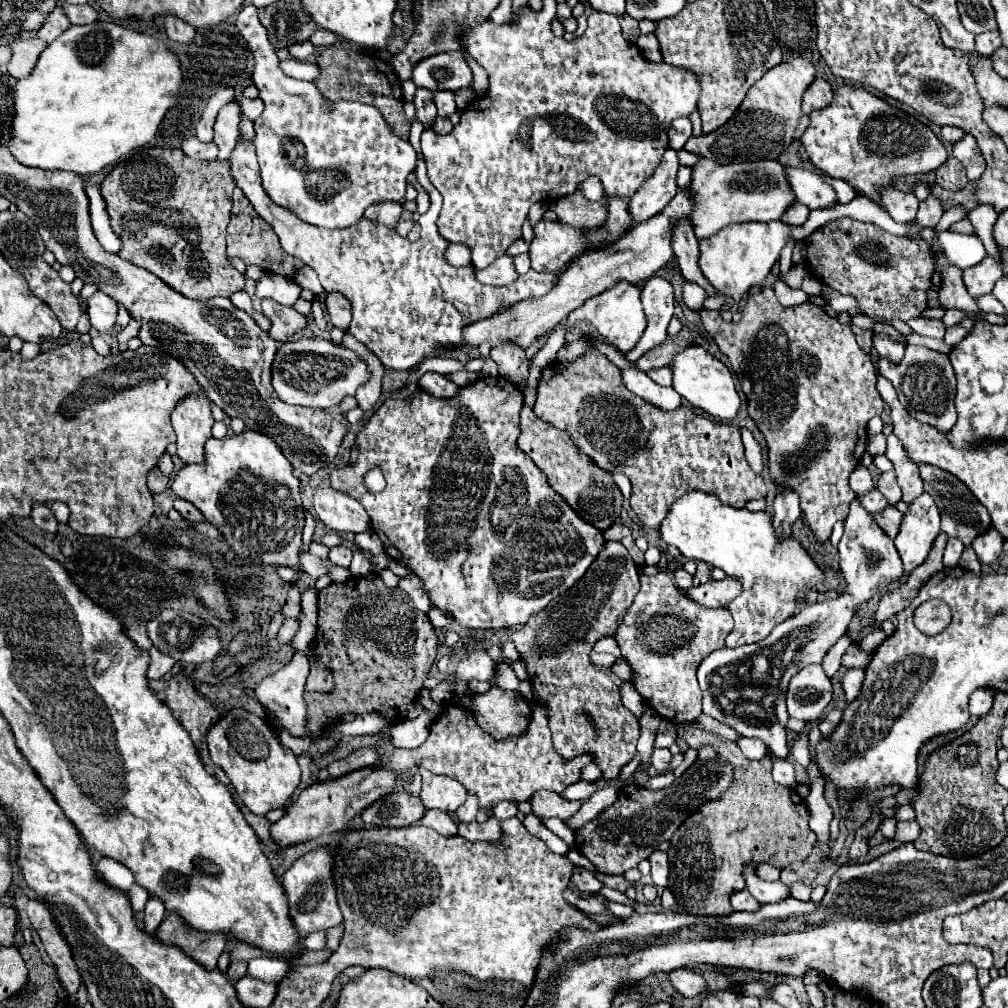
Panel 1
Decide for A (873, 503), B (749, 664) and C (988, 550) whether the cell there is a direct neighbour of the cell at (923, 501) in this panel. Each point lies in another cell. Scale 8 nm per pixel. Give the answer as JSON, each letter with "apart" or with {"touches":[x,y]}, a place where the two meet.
{"A":"apart","B":{"touches":[899,556]},"C":"apart"}

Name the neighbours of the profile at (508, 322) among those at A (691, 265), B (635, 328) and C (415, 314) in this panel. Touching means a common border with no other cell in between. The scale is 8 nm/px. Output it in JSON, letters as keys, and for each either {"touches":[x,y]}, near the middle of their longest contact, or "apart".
{"A":{"touches":[674,237]},"B":{"touches":[606,289]},"C":{"touches":[507,307]}}

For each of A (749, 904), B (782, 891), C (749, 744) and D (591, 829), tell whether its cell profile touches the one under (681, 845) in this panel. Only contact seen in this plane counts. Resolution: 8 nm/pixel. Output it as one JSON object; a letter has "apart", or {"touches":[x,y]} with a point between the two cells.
{"A":{"touches":[731,896]},"B":{"touches":[744,875]},"C":{"touches":[745,756]},"D":{"touches":[721,794]}}

